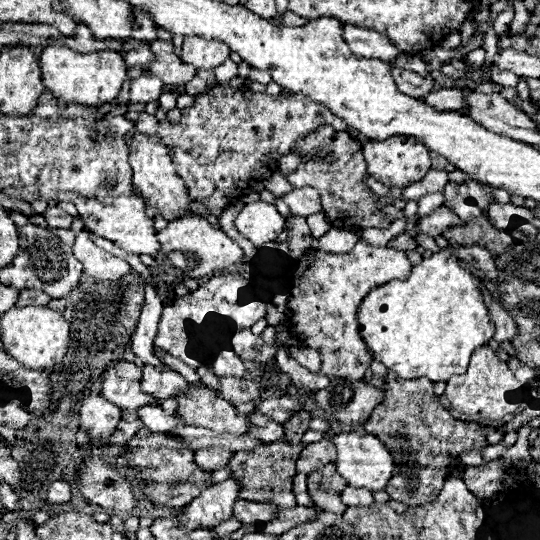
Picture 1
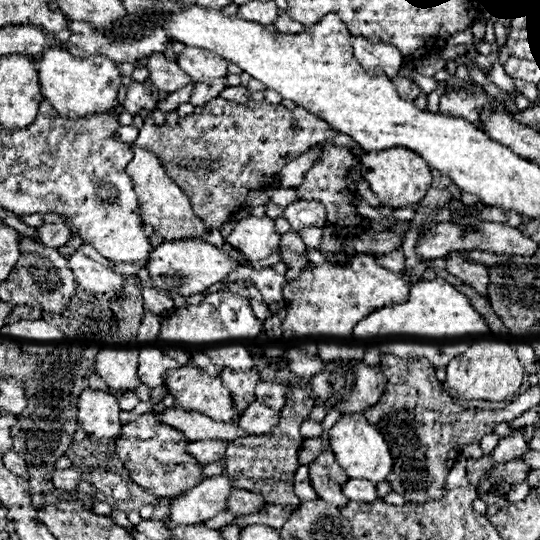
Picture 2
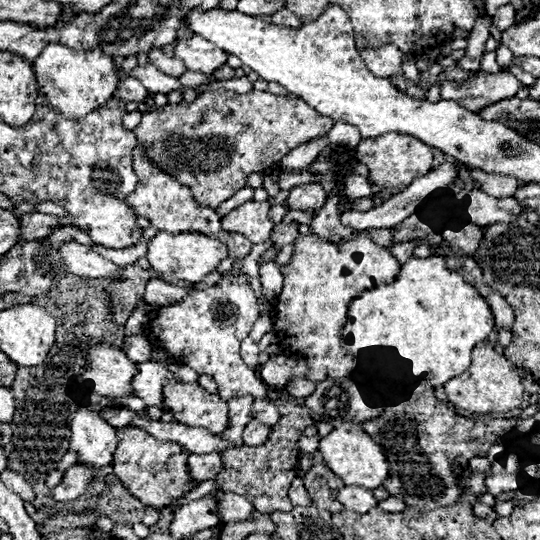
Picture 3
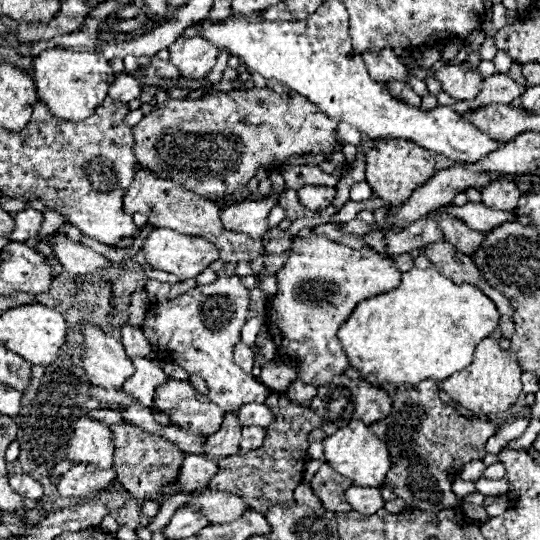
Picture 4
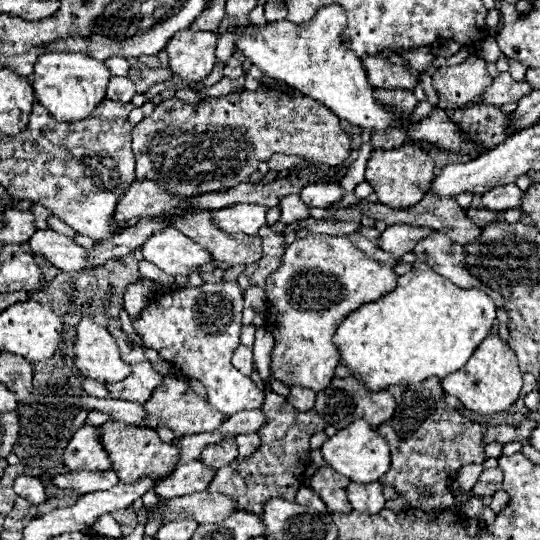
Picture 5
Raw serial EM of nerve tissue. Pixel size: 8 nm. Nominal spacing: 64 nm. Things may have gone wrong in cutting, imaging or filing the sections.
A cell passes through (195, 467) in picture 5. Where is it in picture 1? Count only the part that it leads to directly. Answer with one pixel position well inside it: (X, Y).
(212, 459)

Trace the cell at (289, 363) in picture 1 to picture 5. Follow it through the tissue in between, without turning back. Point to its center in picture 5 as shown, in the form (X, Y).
(302, 400)

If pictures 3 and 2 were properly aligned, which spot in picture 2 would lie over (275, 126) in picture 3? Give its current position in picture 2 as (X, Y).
(276, 136)

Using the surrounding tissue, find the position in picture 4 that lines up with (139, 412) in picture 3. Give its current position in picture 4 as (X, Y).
(139, 411)

